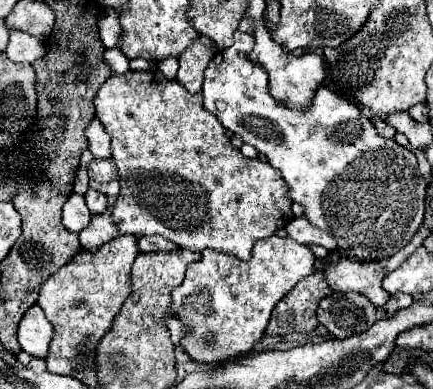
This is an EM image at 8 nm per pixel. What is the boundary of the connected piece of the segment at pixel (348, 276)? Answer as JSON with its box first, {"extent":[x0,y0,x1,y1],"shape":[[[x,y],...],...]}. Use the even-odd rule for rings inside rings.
{"extent":[326,258,390,306],"shape":[[[342,258],[334,266],[326,266],[326,280],[330,288],[338,292],[364,294],[374,306],[384,306],[390,294],[382,288],[384,268],[380,262],[358,262],[354,258]]]}

